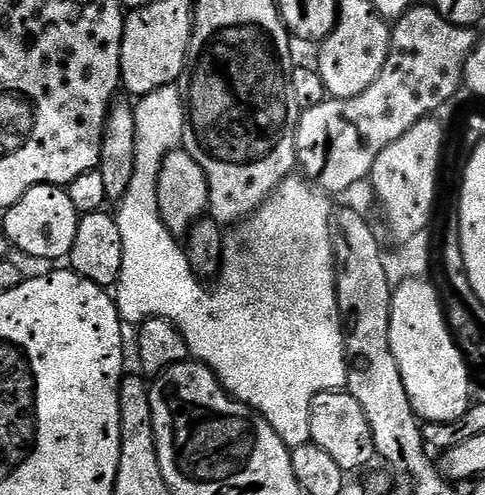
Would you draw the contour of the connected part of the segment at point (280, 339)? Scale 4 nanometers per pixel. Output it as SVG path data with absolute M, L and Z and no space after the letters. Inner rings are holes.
M179 85L163 86L154 92L143 95L135 103L136 107L136 147L134 148L134 176L130 179L130 188L126 188L126 196L115 211L114 217L118 224L118 232L122 232L122 272L114 287L114 301L116 311L120 314L120 321L124 324L133 322L139 324L151 318L161 318L170 320L188 345L188 353L193 359L202 364L206 364L216 373L216 378L224 387L231 398L237 398L242 404L246 404L251 410L257 410L261 416L282 436L282 440L290 448L301 446L311 442L310 436L310 404L314 396L318 396L327 390L344 390L348 385L348 361L344 355L344 336L346 333L345 323L340 317L340 305L336 299L336 255L334 253L334 214L328 211L329 199L311 181L305 180L300 176L289 176L285 178L283 184L260 205L260 209L247 219L239 227L240 243L236 246L232 258L225 261L220 267L218 277L214 284L205 284L197 278L192 270L192 265L188 259L185 247L178 243L177 235L172 234L166 224L162 224L160 213L158 212L158 176L162 172L162 160L172 150L177 149L186 138L186 98Z

